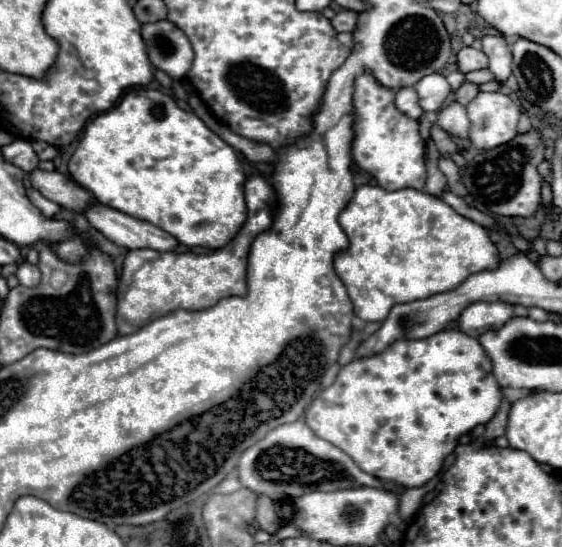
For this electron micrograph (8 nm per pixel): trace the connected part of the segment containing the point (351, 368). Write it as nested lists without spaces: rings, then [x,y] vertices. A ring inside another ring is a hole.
[[[445,329],[445,331],[439,331],[439,333],[431,335],[431,337],[427,337],[427,339],[395,341],[393,345],[389,345],[389,349],[385,349],[385,353],[365,357],[365,359],[353,359],[349,365],[341,367],[335,383],[331,387],[323,389],[317,395],[317,399],[311,403],[311,407],[305,411],[305,423],[311,427],[311,431],[319,439],[325,439],[331,445],[339,447],[343,453],[347,453],[355,461],[355,465],[359,469],[363,469],[365,473],[375,475],[375,477],[385,479],[385,481],[395,481],[395,483],[399,483],[403,487],[421,487],[441,471],[443,461],[455,451],[459,439],[463,435],[467,435],[473,427],[485,425],[497,413],[499,405],[501,405],[501,387],[497,385],[497,381],[493,377],[491,359],[485,353],[485,349],[481,349],[481,343],[475,337],[465,337],[465,333],[457,333],[457,329]]]

